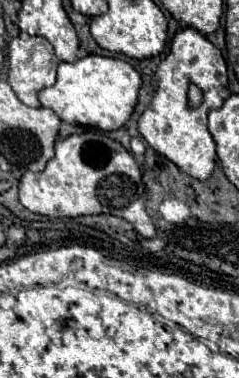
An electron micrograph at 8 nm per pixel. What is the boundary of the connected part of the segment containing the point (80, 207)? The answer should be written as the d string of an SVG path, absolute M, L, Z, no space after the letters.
M101 132L71 134L55 142L55 156L43 172L25 172L19 182L19 202L35 214L51 218L77 218L85 214L113 214L135 224L143 238L155 236L155 226L145 212L145 186L135 158Z

